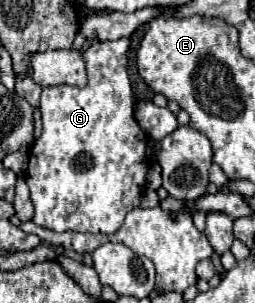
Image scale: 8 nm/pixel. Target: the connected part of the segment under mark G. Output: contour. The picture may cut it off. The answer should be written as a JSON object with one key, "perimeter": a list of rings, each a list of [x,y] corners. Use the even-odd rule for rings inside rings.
{"perimeter":[[[121,37],[115,41],[99,41],[83,51],[87,67],[87,85],[81,87],[45,87],[41,95],[43,133],[35,141],[25,183],[31,191],[35,207],[33,223],[51,231],[79,231],[79,233],[113,233],[125,221],[125,215],[139,207],[141,191],[145,187],[147,137],[133,117],[136,97],[127,73],[127,51],[131,39]]]}

